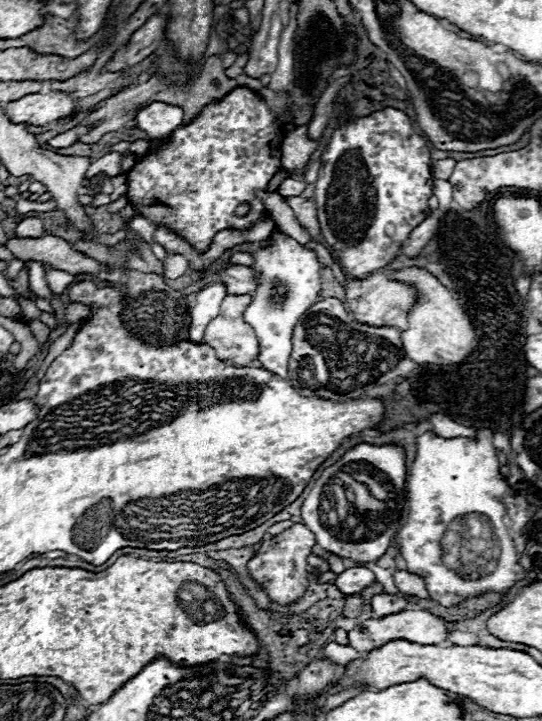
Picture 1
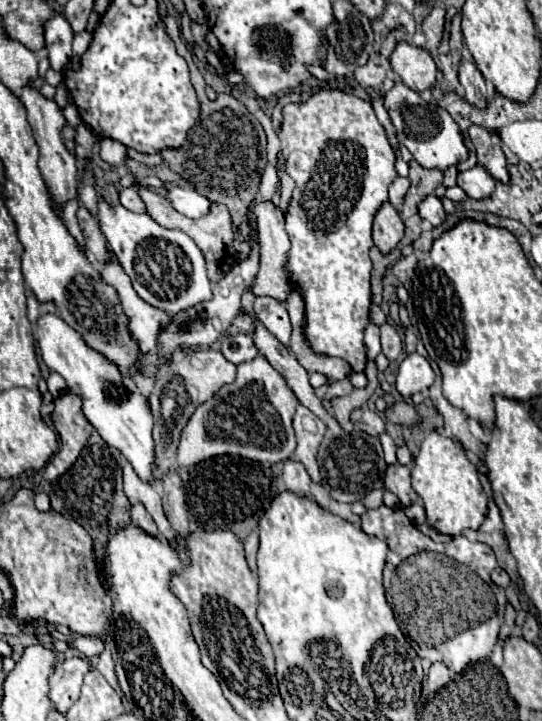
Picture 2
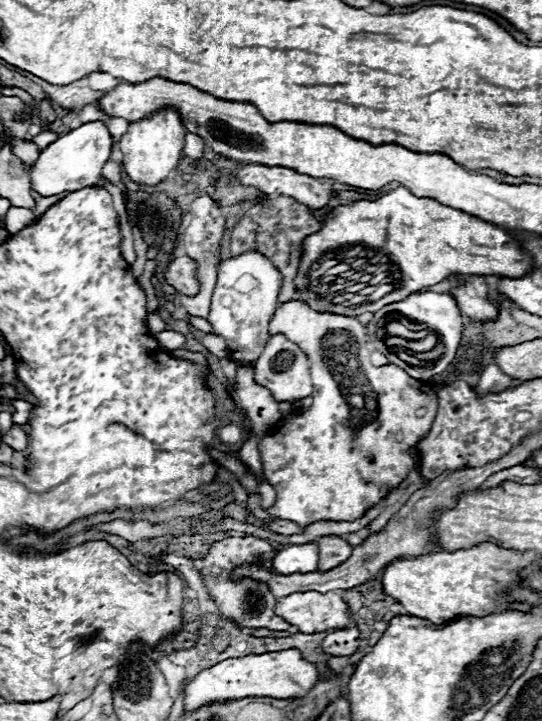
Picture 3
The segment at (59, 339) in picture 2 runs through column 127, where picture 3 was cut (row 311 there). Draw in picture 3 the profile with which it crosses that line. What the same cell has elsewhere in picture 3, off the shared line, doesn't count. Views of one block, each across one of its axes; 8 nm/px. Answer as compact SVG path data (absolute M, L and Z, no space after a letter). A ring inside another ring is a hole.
M426 290L426 292L414 292L414 294L410 294L406 300L400 300L400 302L392 302L392 304L388 304L388 306L384 306L382 310L378 310L376 314L374 314L374 318L366 324L366 330L370 330L370 326L378 326L380 324L380 318L384 318L388 312L400 312L404 318L408 318L408 320L412 320L412 322L420 322L420 324L424 324L428 330L432 330L432 332L436 332L438 334L438 338L440 338L440 342L444 344L444 354L440 356L440 360L438 362L434 362L434 364L428 364L428 366L404 366L404 360L400 360L398 356L394 356L392 352L384 352L386 354L386 358L392 362L392 364L396 364L396 366L400 366L408 376L412 376L412 378L418 378L418 380L428 380L430 376L434 376L434 374L440 374L440 372L444 372L446 370L446 366L454 360L454 356L456 356L456 350L458 350L458 346L460 346L460 336L462 336L462 316L460 316L460 312L458 312L458 306L456 306L456 302L454 302L454 298L450 296L450 294L442 294L442 292L432 292L432 290Z

